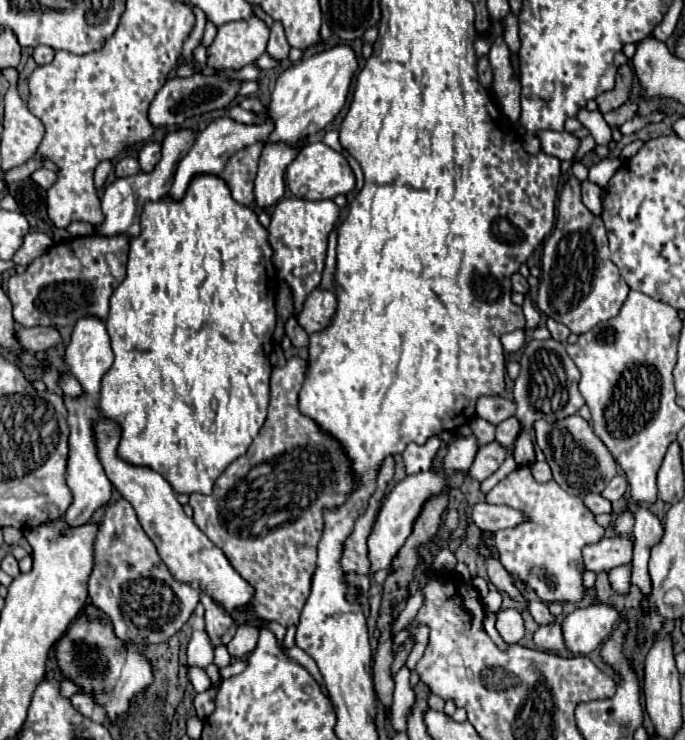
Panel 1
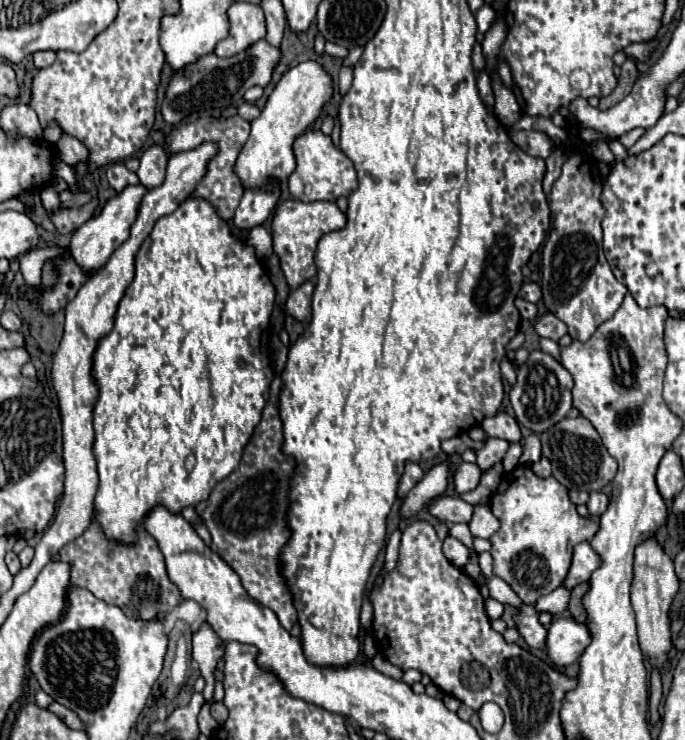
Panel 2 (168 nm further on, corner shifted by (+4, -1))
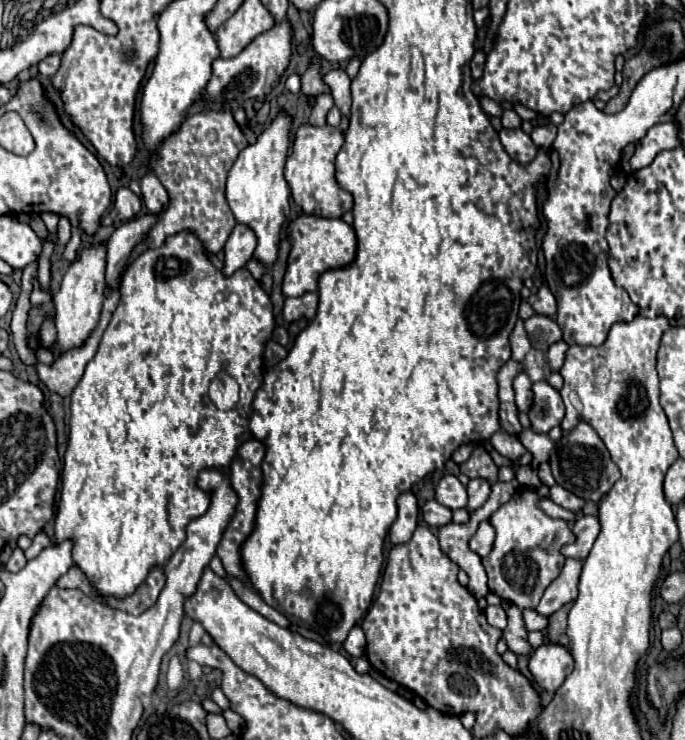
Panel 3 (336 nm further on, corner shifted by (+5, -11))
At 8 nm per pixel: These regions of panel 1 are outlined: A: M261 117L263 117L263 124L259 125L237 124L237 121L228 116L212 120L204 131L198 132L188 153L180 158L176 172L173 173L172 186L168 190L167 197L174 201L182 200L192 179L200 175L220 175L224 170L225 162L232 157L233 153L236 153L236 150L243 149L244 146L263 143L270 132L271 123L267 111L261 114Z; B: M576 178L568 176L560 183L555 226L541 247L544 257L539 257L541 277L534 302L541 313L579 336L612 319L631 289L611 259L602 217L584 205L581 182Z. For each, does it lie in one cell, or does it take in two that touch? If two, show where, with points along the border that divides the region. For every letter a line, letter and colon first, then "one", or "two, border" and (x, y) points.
A: one
B: one

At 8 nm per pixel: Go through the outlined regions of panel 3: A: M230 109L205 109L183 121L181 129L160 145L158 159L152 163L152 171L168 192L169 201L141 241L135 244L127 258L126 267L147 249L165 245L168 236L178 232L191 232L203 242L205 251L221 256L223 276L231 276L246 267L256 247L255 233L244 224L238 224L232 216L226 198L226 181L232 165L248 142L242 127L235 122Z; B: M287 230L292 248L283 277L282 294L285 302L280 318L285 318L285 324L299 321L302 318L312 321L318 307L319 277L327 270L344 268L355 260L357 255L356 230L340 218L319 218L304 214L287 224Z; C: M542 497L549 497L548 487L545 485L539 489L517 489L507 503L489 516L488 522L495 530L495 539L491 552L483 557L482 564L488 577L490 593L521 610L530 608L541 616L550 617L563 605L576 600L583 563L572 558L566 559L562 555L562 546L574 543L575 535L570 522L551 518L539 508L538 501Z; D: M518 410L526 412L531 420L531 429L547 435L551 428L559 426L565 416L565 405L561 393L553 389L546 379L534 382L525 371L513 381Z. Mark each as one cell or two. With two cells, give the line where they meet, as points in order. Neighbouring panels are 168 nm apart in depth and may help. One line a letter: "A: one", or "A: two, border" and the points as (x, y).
A: two, border (237, 222), (226, 239), (222, 254)
B: two, border (317, 291), (307, 291), (300, 295), (285, 297)
C: two, border (566, 559), (558, 574), (546, 586), (536, 606), (533, 608)
D: two, border (532, 383), (533, 398), (528, 413)

